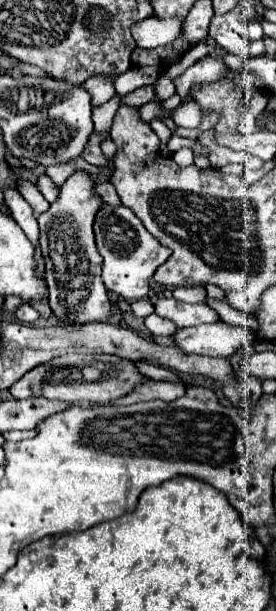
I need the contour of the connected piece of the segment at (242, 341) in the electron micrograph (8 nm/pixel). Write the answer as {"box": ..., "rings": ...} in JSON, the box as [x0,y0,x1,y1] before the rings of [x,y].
{"box":[172,323,254,357],"rings":[[[212,323],[212,325],[198,325],[188,329],[178,329],[172,335],[174,347],[184,353],[196,355],[210,355],[210,357],[230,357],[240,347],[246,347],[254,341],[254,333],[246,327],[226,325],[226,323]]]}

